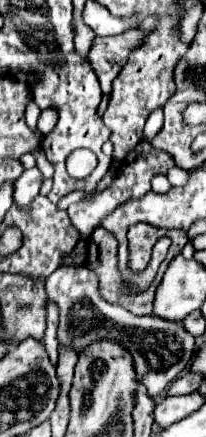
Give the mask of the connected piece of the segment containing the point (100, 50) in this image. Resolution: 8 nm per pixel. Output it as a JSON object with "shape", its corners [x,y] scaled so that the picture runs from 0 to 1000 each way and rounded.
{"shape":[[[714,37],[675,64],[617,69],[607,78],[461,87],[461,96],[432,114],[432,142],[461,146],[451,156],[471,160],[490,206],[510,220],[539,215],[539,192],[568,178],[568,169],[587,165],[587,156],[617,146],[626,124],[646,114],[665,114],[762,59],[772,59],[772,41]]]}

